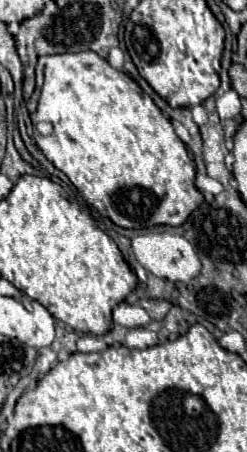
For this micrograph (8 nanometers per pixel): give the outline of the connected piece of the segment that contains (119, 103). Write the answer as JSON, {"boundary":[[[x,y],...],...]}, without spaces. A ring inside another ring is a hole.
{"boundary":[[[90,50],[78,54],[42,56],[40,64],[44,66],[44,86],[32,118],[52,126],[52,132],[46,136],[38,132],[34,134],[34,140],[44,156],[70,178],[92,208],[122,228],[184,224],[204,196],[194,186],[196,168],[188,156],[186,144],[178,138],[170,120],[152,102],[152,98],[130,76],[112,68],[104,58]]]}

